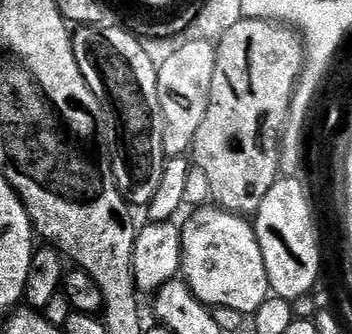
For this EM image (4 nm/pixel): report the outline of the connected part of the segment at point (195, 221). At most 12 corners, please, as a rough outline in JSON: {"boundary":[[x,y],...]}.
{"boundary":[[215,205],[181,228],[196,299],[254,315],[271,297],[255,226]]}

